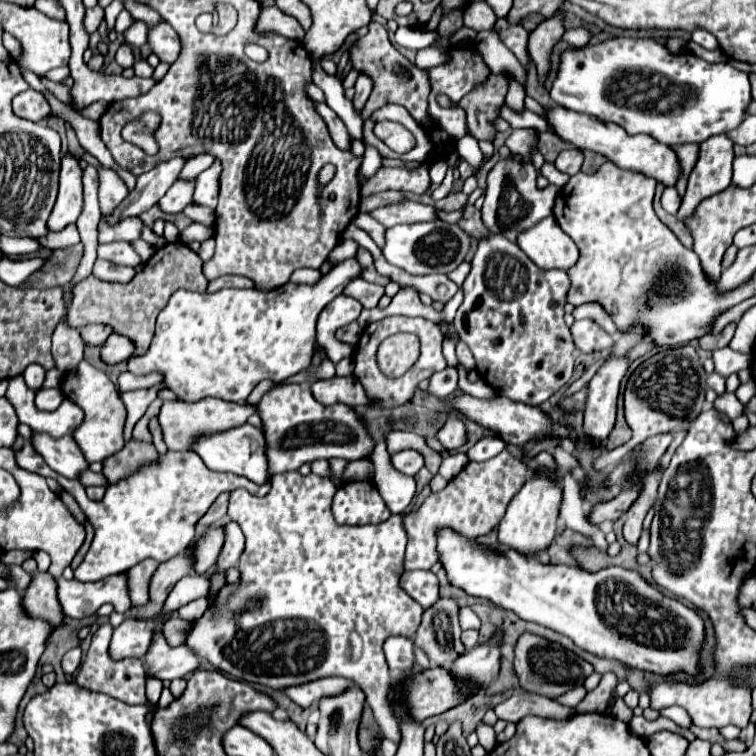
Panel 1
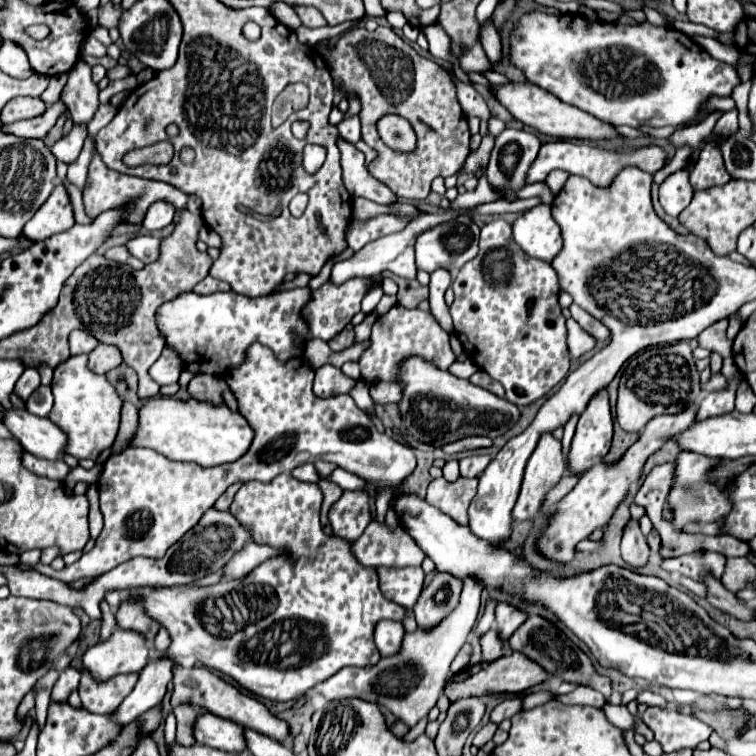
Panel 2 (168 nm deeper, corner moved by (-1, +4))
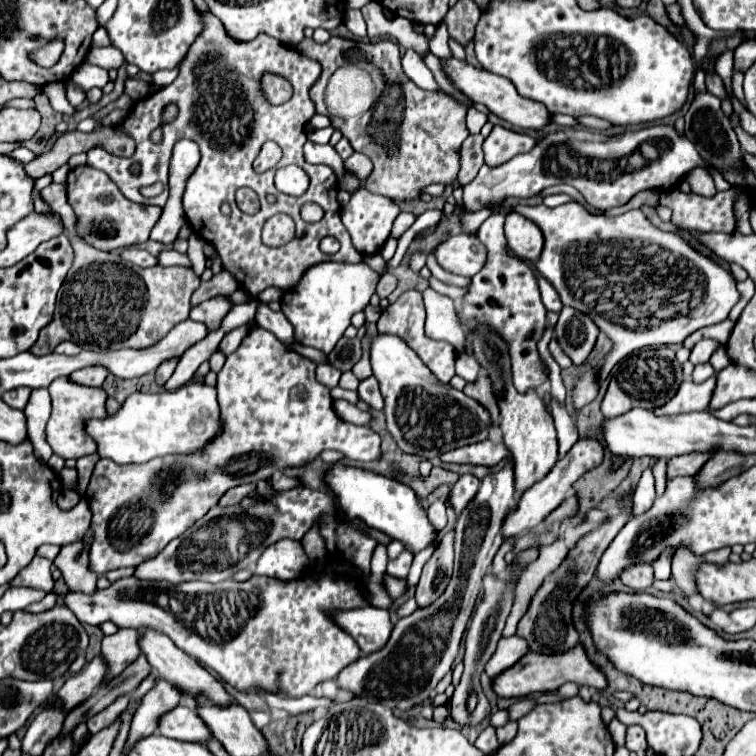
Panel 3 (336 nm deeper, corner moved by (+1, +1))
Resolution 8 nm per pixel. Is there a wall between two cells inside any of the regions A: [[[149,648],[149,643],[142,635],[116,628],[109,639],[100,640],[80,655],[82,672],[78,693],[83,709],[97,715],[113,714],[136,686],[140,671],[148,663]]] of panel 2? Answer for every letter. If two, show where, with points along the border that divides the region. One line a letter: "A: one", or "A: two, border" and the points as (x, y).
A: two, border (82, 671), (86, 671), (97, 681), (103, 681), (121, 673), (135, 672), (138, 674)

